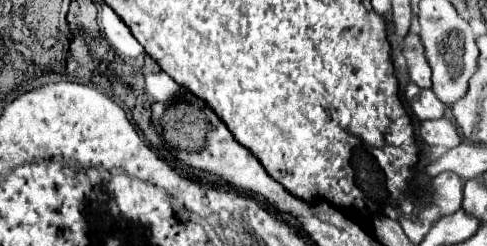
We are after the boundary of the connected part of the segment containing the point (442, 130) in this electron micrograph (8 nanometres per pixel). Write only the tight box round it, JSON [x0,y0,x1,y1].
[419,117,461,149]

